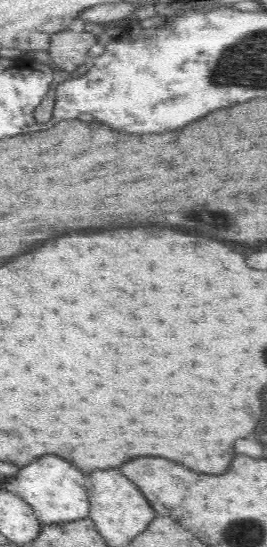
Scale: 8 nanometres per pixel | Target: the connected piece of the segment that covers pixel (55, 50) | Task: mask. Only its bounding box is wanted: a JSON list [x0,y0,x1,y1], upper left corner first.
[47,29,96,71]

